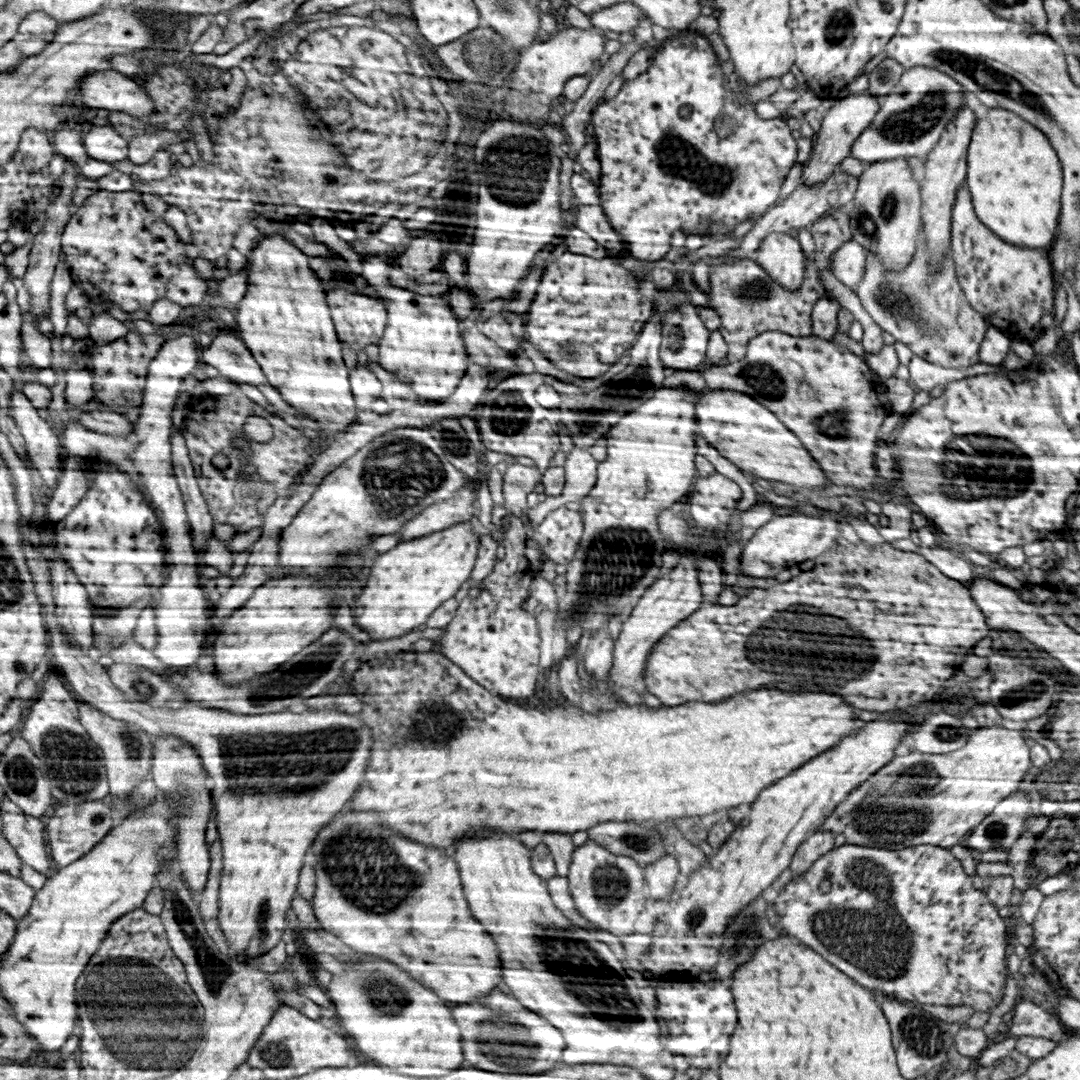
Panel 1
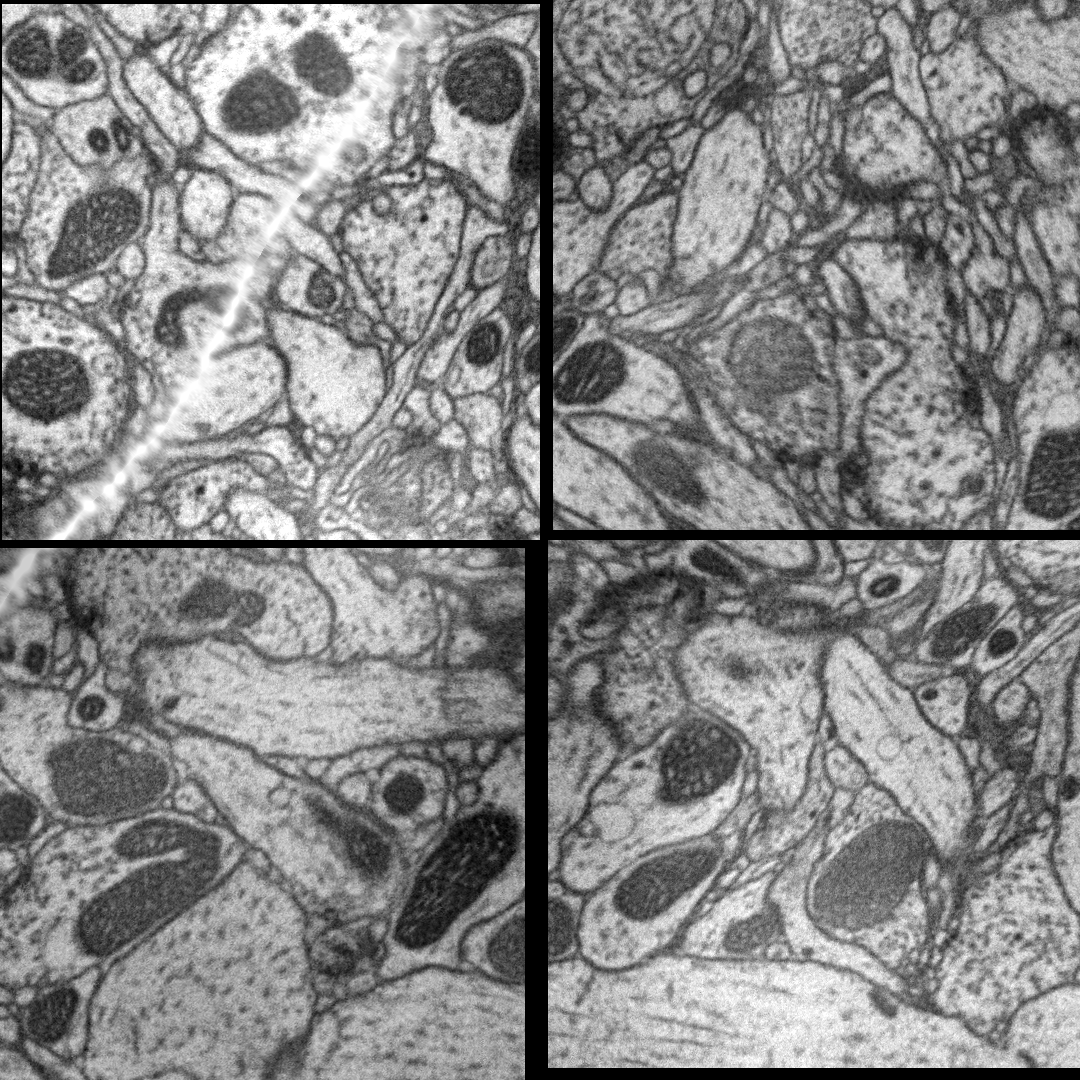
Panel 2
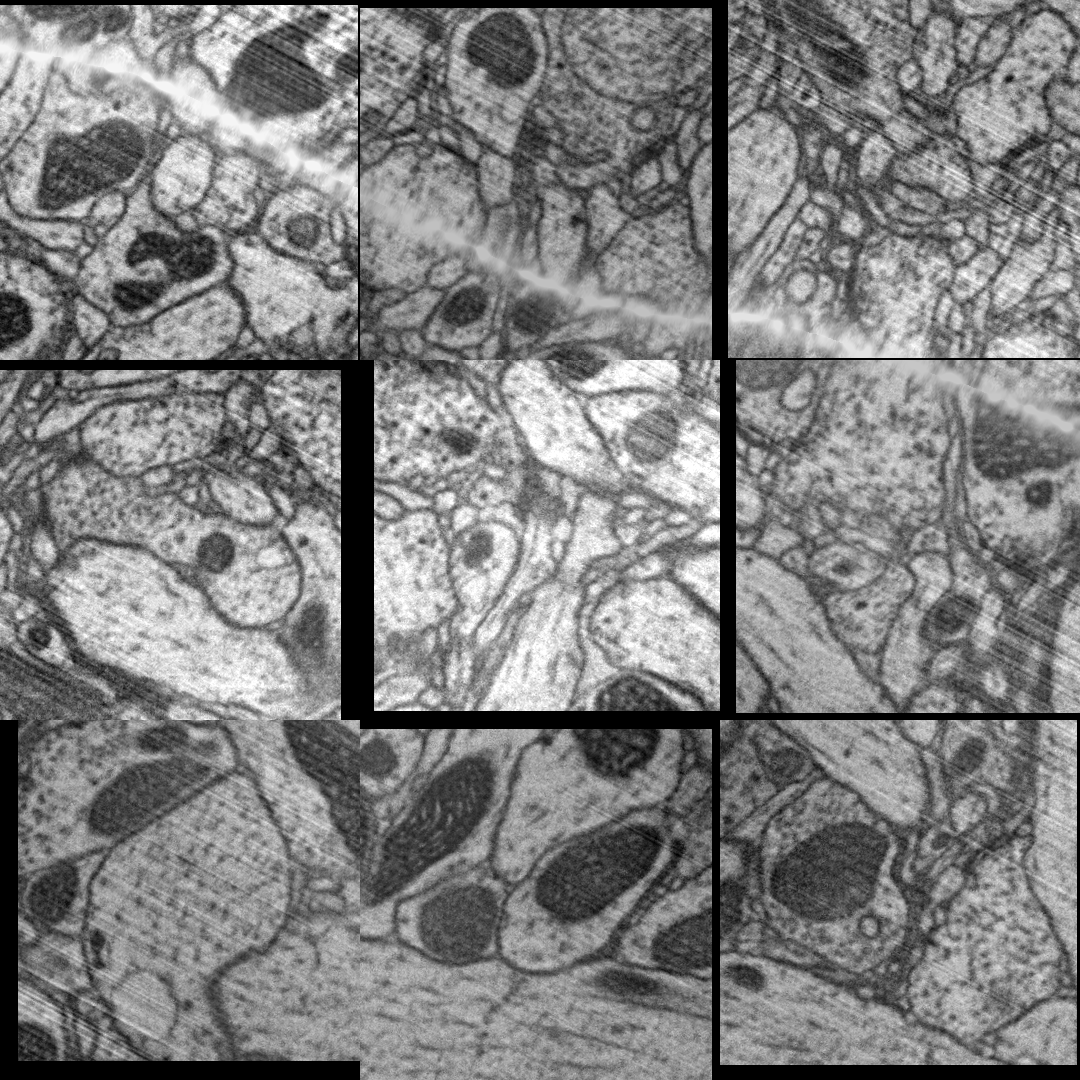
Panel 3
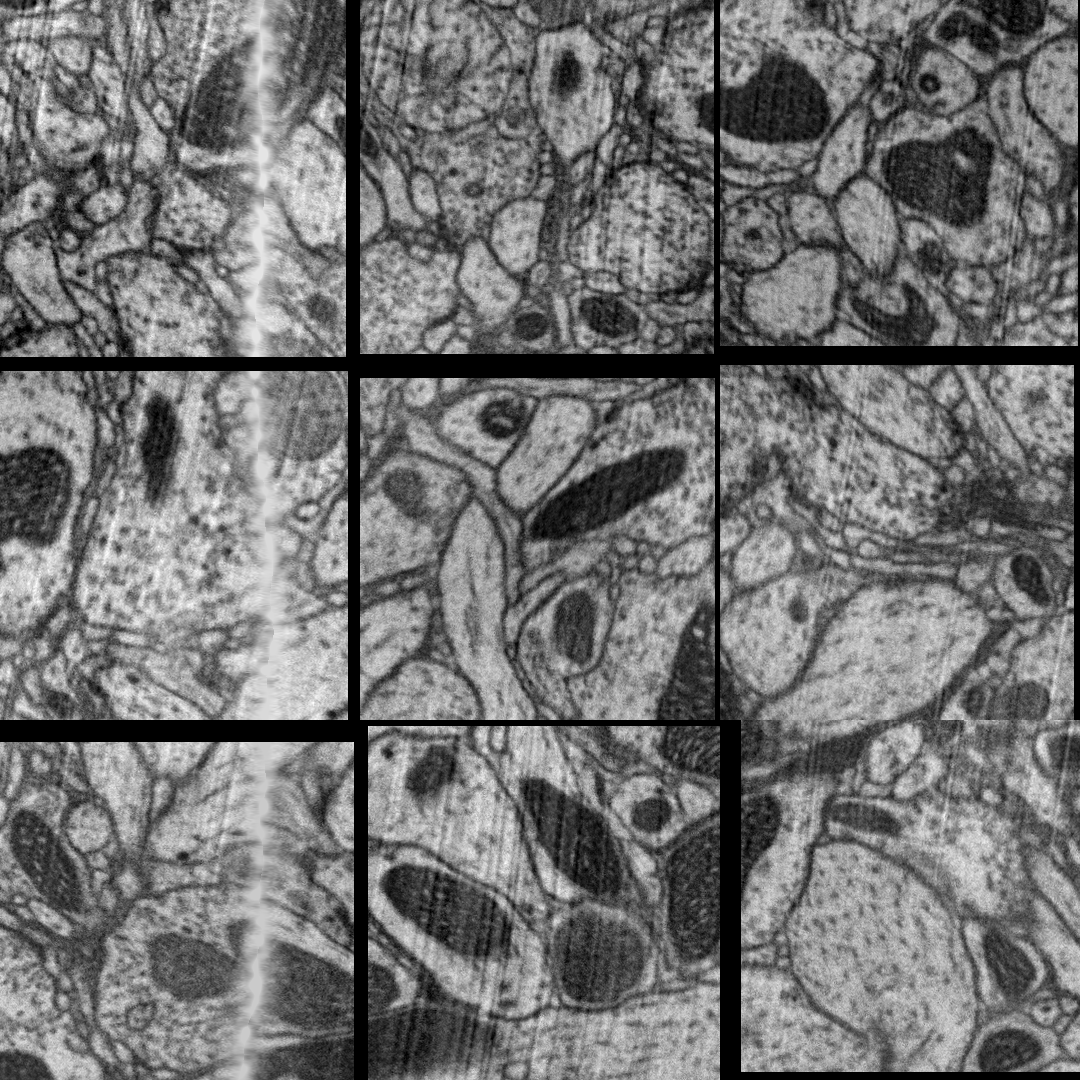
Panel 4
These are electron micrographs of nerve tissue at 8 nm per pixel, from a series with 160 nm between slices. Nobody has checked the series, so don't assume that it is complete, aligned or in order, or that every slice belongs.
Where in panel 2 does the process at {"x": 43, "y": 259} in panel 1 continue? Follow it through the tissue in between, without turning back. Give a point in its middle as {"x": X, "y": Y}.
{"x": 900, "y": 59}

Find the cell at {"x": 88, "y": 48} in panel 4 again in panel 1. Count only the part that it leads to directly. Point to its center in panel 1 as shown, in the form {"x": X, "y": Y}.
{"x": 38, "y": 152}

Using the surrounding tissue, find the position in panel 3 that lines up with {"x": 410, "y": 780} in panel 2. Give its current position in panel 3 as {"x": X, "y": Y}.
{"x": 384, "y": 756}

